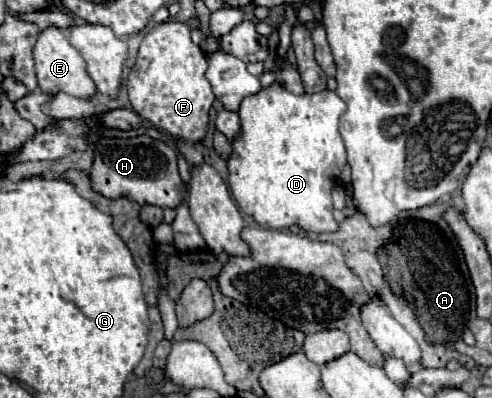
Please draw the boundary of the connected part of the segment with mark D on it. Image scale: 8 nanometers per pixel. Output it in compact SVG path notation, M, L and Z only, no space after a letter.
M273 83L241 101L241 131L231 139L229 187L241 211L267 229L289 229L297 225L311 233L339 229L333 219L331 189L345 167L345 147L339 135L339 117L345 103L335 91L293 95Z

